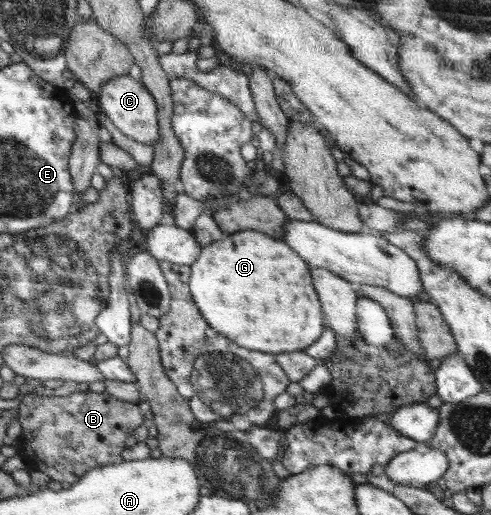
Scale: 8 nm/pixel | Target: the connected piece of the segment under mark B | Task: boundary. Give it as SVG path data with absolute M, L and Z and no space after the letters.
M108 391L50 398L29 393L20 406L23 434L17 439L18 453L29 470L41 470L53 480L73 486L93 469L125 462L129 436L142 424L148 425L150 417L147 405L119 400Z

